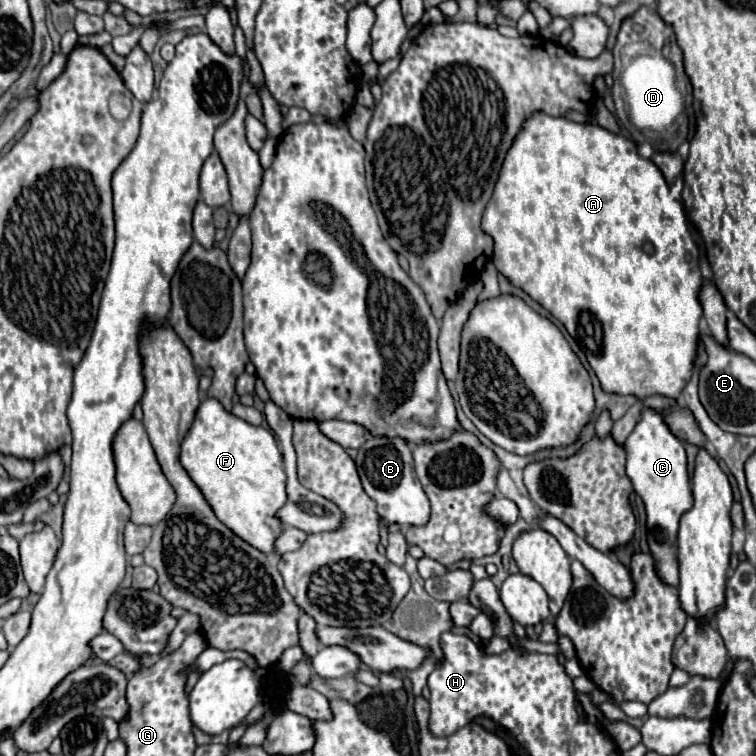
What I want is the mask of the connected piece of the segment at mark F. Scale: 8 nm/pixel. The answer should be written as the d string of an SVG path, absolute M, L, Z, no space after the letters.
M205 396L181 442L179 460L223 524L257 550L273 554L273 540L281 532L275 512L285 504L283 456L275 436L263 426L247 424L227 412L219 400Z

